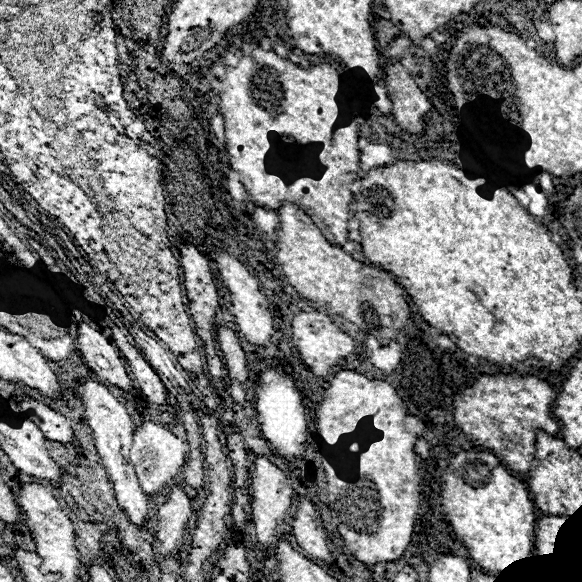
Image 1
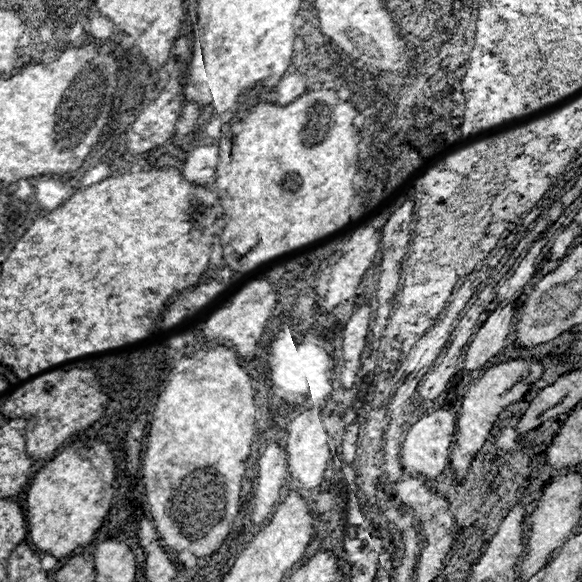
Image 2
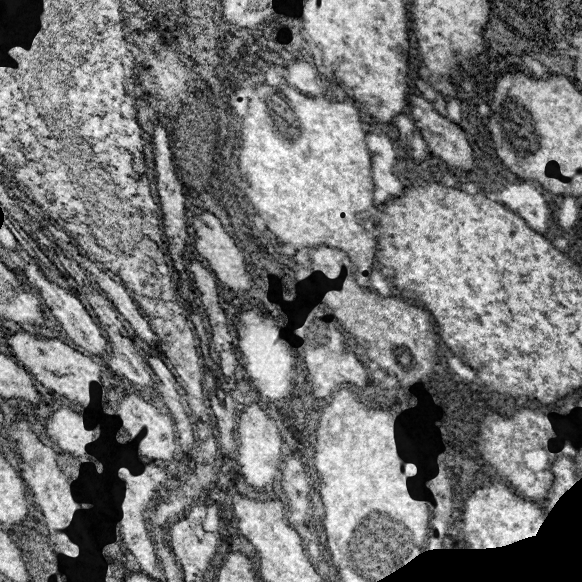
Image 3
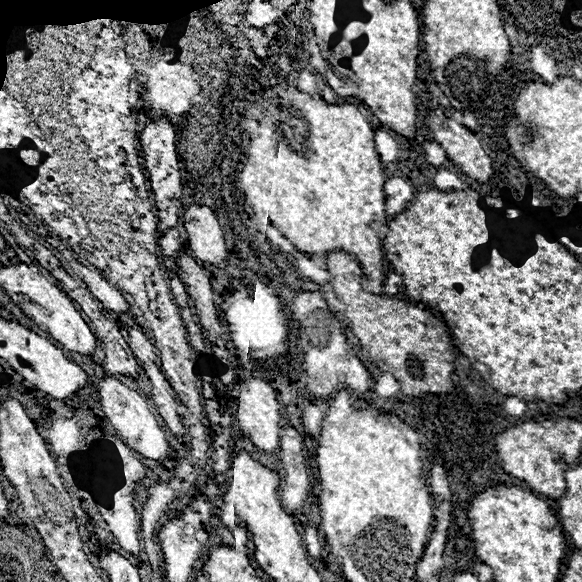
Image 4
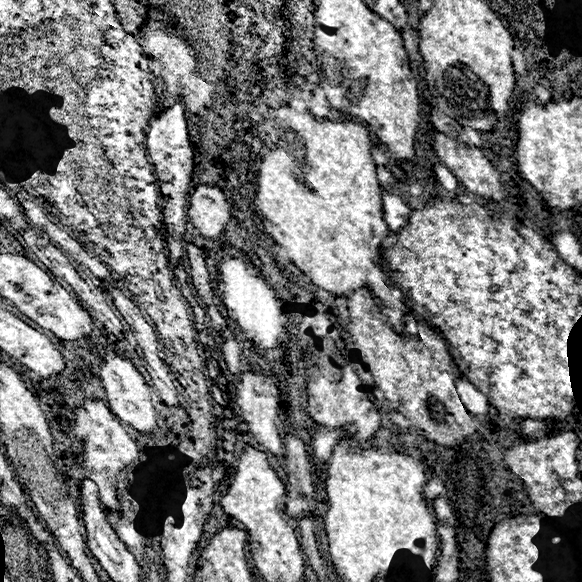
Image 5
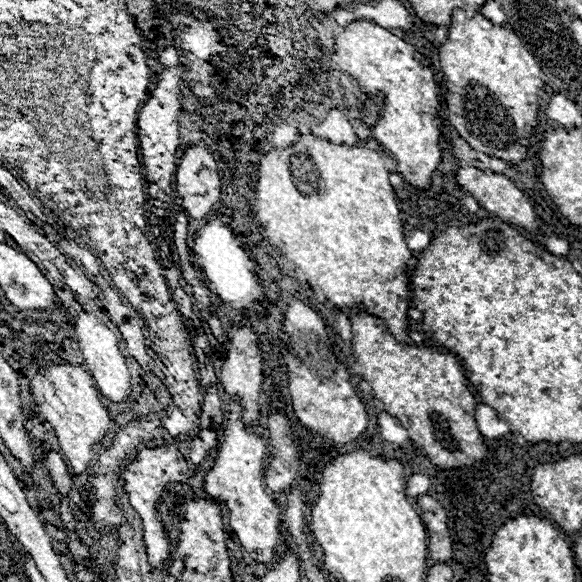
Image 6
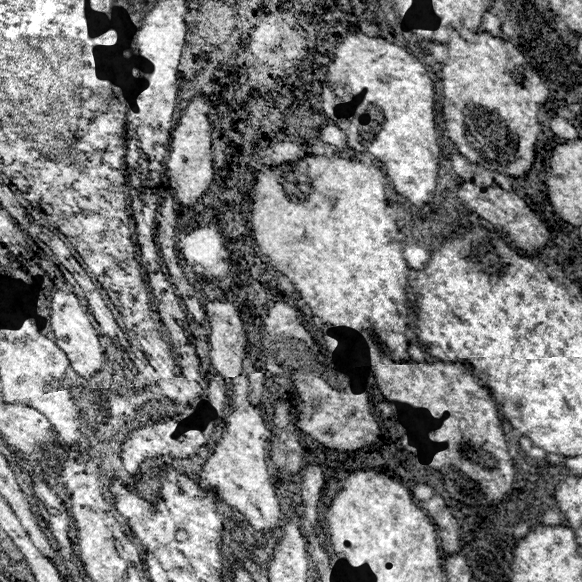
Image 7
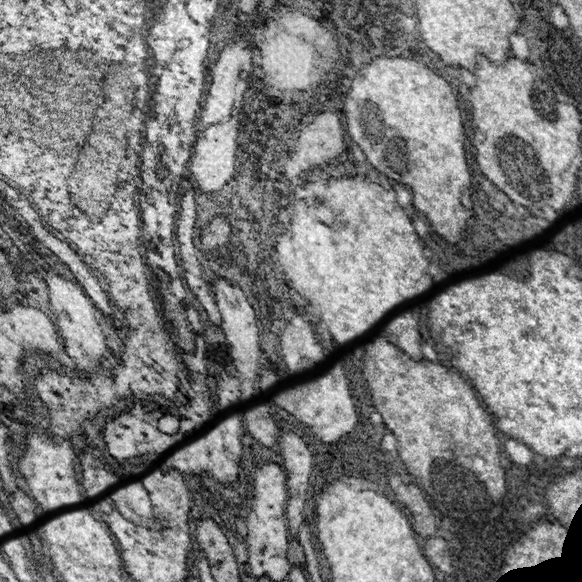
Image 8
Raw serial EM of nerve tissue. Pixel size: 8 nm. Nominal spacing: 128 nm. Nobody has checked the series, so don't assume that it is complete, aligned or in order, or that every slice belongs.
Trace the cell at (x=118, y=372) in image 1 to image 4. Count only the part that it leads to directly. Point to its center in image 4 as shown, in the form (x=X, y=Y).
(x=51, y=310)

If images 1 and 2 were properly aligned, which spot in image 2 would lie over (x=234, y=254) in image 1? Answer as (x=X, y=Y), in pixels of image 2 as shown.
(x=344, y=252)

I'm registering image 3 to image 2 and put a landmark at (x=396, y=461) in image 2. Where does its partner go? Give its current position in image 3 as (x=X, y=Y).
(x=185, y=458)

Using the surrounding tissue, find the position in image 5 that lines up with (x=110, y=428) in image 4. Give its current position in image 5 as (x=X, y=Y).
(x=121, y=428)

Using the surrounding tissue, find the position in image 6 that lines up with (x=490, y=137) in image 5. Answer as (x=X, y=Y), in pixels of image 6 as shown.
(x=500, y=148)

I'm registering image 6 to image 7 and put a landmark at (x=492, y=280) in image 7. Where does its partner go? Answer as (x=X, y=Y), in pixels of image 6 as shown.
(x=504, y=279)

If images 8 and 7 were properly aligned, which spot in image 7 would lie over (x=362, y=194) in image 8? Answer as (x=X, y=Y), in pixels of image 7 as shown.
(x=345, y=186)

